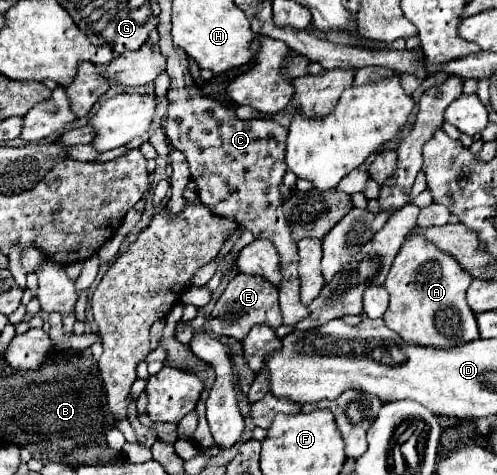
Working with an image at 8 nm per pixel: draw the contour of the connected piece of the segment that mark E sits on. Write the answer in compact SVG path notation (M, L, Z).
M237 274L235 278L229 280L227 288L219 296L219 300L209 316L209 326L217 336L233 336L235 340L243 340L247 336L247 332L257 324L265 324L273 330L283 324L281 310L279 310L279 290L273 288L261 276Z

